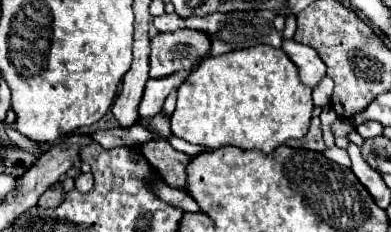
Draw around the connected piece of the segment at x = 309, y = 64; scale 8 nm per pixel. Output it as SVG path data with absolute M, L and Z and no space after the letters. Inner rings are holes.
M282 39L282 51L298 67L298 75L300 75L302 83L314 87L326 75L326 65L312 47L300 45L292 39Z

